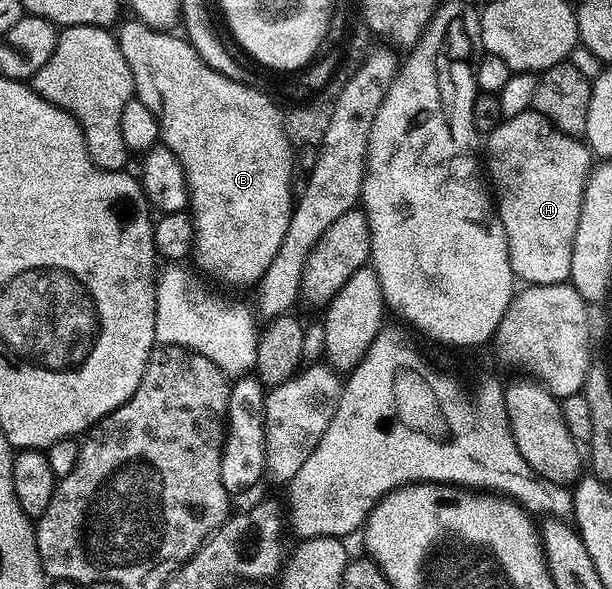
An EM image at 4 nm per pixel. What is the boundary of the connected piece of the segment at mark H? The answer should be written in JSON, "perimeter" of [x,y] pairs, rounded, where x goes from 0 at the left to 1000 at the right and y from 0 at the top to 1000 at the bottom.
{"perimeter":[[[874,187],[819,202],[815,214],[796,226],[794,238],[794,292],[827,390],[837,463],[858,484],[923,480],[954,317],[971,278],[962,253],[943,233],[918,228]]]}

